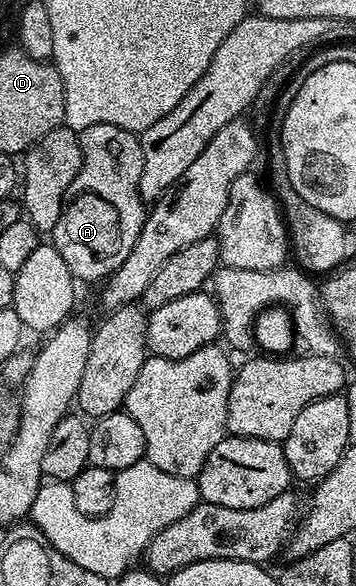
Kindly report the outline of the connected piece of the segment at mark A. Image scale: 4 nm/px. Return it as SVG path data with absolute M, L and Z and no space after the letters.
M93 124L81 129L82 165L73 182L82 193L63 207L52 233L54 249L79 281L105 281L128 258L140 238L148 211L138 187L144 166L142 142L119 126Z

